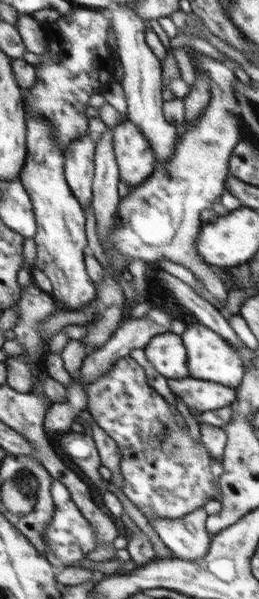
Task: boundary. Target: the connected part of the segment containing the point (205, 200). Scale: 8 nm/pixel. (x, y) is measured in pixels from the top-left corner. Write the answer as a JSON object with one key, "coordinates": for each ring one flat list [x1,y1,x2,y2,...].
{"coordinates":[[190,51,193,62,200,69,206,71,210,77,211,101,206,107,205,114,196,117,192,125,186,125,186,131,180,136,180,142,176,143,176,153,168,161,156,162,155,170,144,182,130,187,128,195,119,199,118,213,116,213,116,223,113,227,112,246,118,250,120,256,124,256,124,266,132,260,142,260,146,264,156,264,160,260,168,260,174,264,182,264,192,271,192,274,202,280,207,291,210,291,216,299,227,304,228,292,224,288,224,283,218,276,218,267,206,263,202,255,198,253,196,240,200,235,200,210,210,209,217,199,225,193,226,177,230,174,230,158,234,154,235,147,238,146,242,138,242,116,239,112,239,104,233,92,233,83,237,80,232,68,224,63,205,55]]}

